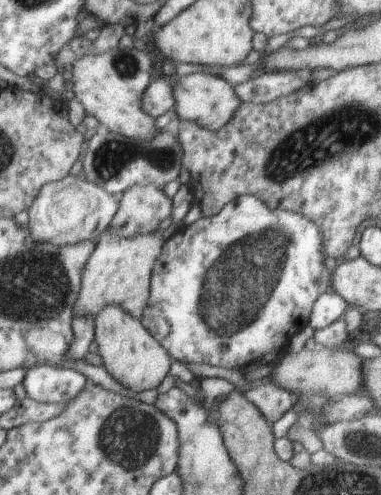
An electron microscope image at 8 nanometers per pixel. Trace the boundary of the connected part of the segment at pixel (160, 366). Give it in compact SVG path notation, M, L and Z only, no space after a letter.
M110 305L99 311L94 321L94 339L107 372L133 393L157 390L171 369L173 358L165 346L141 325L140 320L131 317L119 305Z

